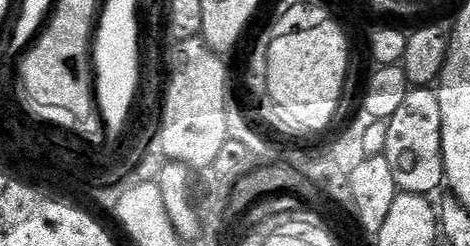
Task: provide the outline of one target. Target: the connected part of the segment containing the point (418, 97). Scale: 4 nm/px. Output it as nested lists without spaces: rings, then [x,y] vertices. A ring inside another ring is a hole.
[[[430,87],[411,88],[410,94],[404,98],[404,104],[398,108],[386,122],[388,127],[388,143],[384,156],[388,159],[388,167],[392,167],[392,179],[396,179],[399,190],[403,193],[421,193],[434,195],[438,188],[443,188],[446,180],[444,167],[444,151],[442,150],[442,116],[440,115],[440,99],[437,92]]]

